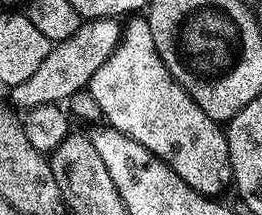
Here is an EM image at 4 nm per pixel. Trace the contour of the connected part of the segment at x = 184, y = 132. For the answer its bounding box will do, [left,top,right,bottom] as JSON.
[89,16,232,196]

